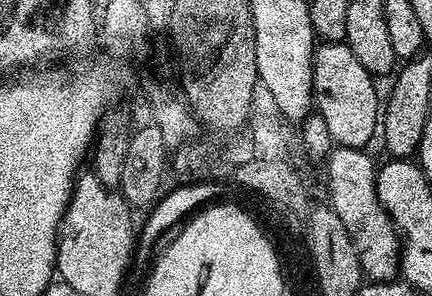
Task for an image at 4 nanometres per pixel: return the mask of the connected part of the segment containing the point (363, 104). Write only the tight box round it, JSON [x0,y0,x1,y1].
[313,44,379,149]

